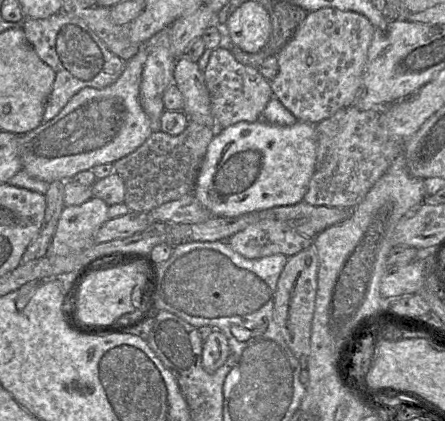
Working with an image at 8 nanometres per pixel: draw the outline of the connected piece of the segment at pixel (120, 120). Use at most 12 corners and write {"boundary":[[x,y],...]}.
{"boundary":[[145,47],[18,135],[22,170],[51,183],[133,153]]}

